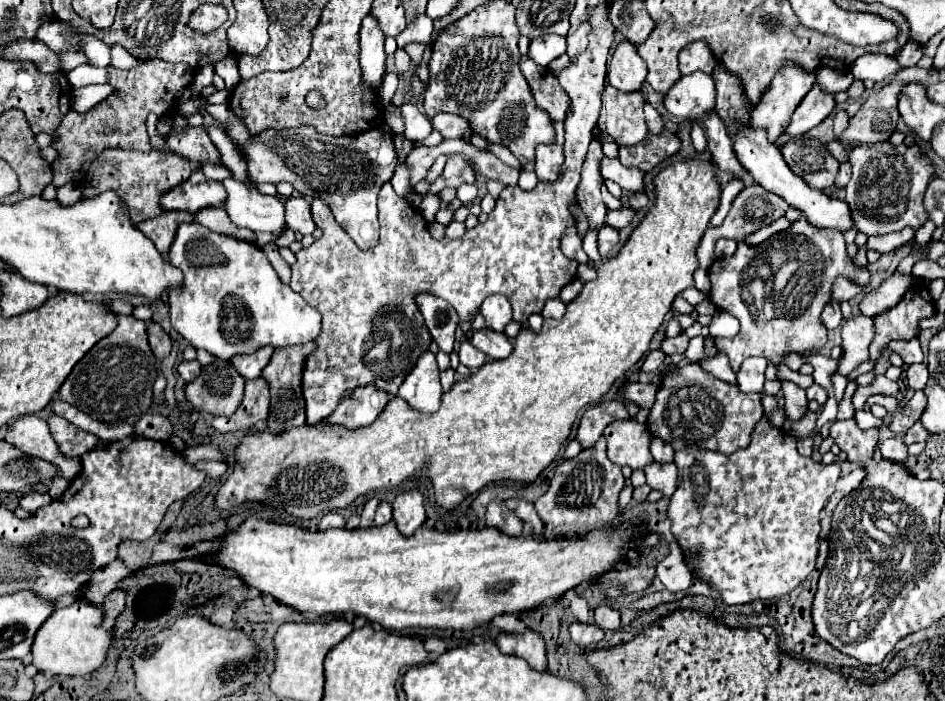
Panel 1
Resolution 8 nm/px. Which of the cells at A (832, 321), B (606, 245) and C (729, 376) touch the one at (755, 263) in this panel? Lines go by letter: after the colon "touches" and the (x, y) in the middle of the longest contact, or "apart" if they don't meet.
A: touches (822, 318)
B: apart
C: touches (728, 361)

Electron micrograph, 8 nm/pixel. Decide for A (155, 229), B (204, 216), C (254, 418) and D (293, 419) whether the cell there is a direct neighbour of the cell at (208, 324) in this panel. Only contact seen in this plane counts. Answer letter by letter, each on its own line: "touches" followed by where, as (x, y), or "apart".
A: touches (176, 233)
B: touches (224, 234)
C: apart
D: touches (294, 345)

